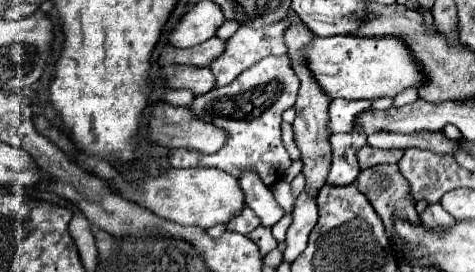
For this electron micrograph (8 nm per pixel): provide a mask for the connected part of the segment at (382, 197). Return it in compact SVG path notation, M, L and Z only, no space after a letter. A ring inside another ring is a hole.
M377 165L361 171L357 187L363 195L367 195L377 215L383 219L389 237L393 237L393 215L401 215L411 223L419 223L415 201L409 197L409 183L397 165Z

